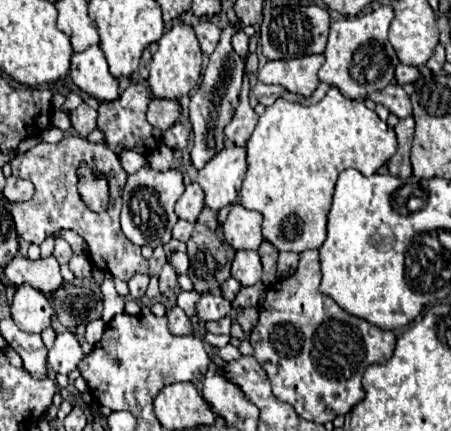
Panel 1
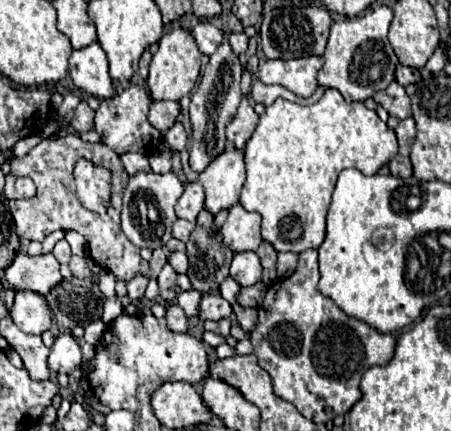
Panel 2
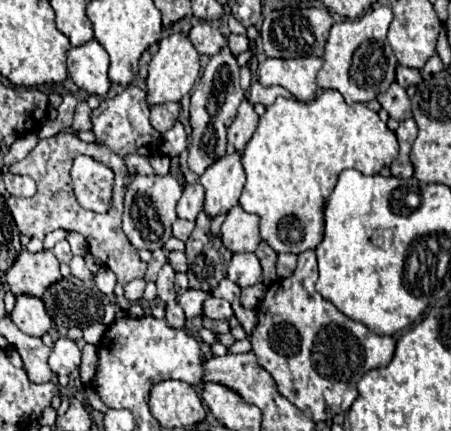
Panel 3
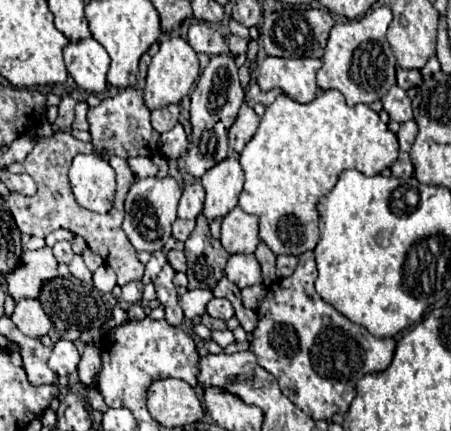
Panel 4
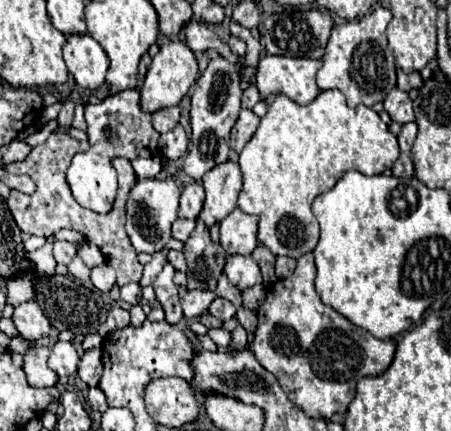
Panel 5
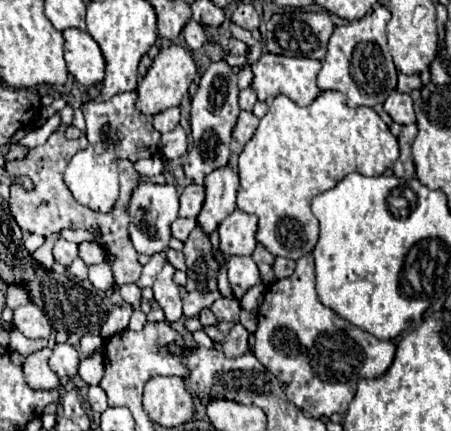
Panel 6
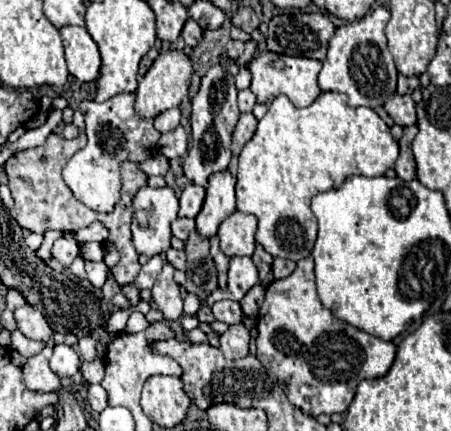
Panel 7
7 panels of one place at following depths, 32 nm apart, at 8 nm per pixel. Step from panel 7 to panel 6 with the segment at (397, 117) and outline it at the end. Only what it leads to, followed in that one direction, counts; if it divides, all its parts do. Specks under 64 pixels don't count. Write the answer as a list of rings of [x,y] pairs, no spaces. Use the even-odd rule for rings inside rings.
[[[394,90],[388,100],[384,102],[384,110],[390,114],[390,118],[400,124],[400,126],[406,126],[406,124],[414,124],[416,122],[416,116],[414,116],[414,106],[412,106],[412,98],[408,94],[402,94],[398,90]]]

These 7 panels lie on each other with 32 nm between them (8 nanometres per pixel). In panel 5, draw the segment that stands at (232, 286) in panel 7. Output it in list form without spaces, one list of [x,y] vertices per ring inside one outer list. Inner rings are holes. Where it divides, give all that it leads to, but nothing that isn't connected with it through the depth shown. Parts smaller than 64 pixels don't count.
[[[228,256],[226,274],[228,274],[230,284],[234,284],[238,288],[238,292],[242,292],[262,280],[260,268],[252,256]],[[192,290],[192,292],[186,292],[182,296],[182,308],[184,308],[184,316],[188,320],[192,318],[198,318],[206,308],[212,304],[212,300],[216,298],[216,293],[210,290]]]

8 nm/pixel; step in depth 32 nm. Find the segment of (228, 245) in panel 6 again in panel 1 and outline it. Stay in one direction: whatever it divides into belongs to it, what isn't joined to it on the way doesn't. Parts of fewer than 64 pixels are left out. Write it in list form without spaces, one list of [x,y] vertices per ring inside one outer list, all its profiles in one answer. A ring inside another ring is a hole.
[[[234,204],[226,222],[222,224],[224,240],[234,250],[258,250],[262,244],[262,214],[246,210],[242,204]]]

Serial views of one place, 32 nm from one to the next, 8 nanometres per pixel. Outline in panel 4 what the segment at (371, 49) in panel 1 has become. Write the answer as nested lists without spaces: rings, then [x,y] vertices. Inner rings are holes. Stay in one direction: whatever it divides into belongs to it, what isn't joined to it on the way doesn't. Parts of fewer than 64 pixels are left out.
[[[376,6],[360,20],[336,24],[330,32],[326,52],[322,56],[322,68],[318,70],[318,86],[322,90],[340,90],[348,106],[372,104],[396,84],[396,58],[386,40],[392,12],[388,6]]]

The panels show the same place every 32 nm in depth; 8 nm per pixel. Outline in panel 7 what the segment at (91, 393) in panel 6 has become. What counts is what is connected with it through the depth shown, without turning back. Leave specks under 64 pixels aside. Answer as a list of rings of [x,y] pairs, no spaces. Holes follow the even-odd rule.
[[[90,384],[86,400],[92,406],[92,410],[96,410],[96,412],[102,412],[108,406],[106,404],[106,392],[104,392],[104,388],[100,384]]]

